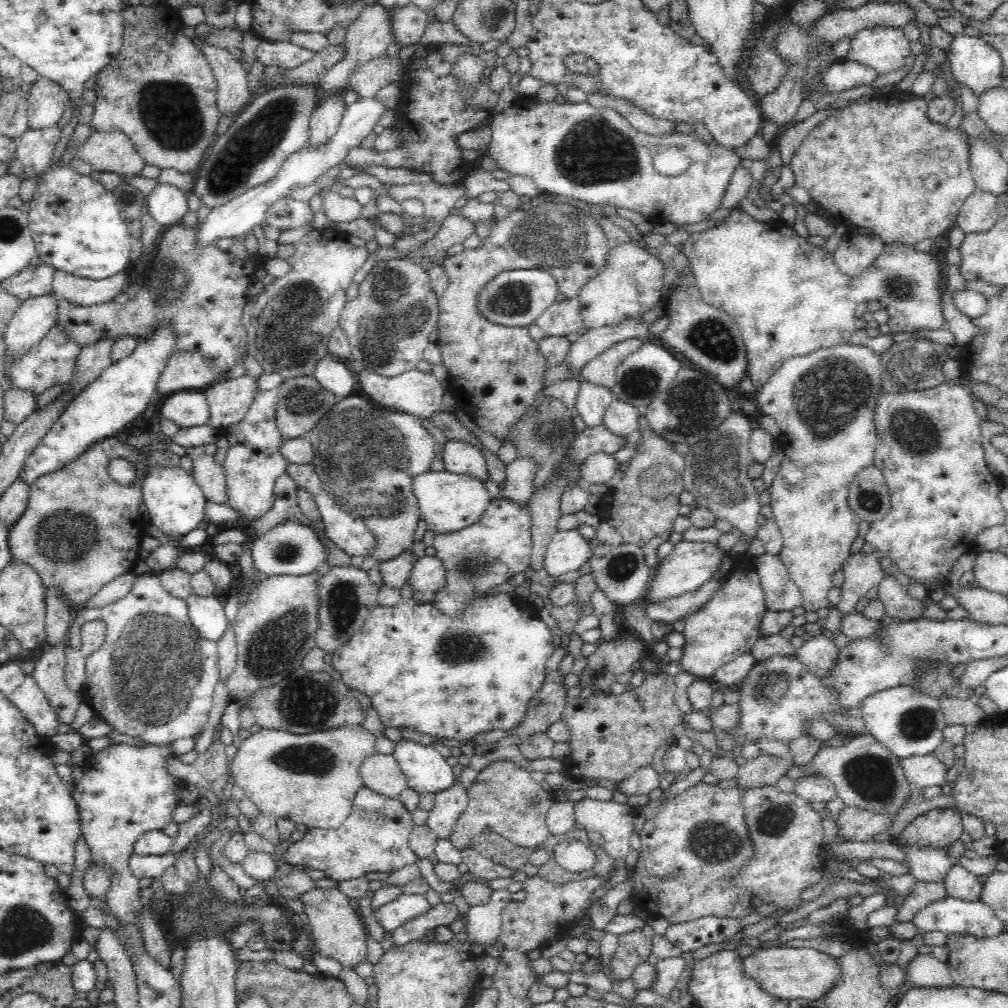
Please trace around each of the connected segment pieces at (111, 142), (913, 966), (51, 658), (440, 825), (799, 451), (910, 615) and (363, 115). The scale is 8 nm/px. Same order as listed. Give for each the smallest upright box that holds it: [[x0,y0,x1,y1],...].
[[75,129,145,178],[908,954,955,988],[32,640,81,725],[427,780,468,839],[756,344,885,611],[877,576,925,620],[196,98,385,247]]

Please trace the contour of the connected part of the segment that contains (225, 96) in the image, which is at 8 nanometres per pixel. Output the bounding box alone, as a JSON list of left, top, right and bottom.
[194,22,251,119]

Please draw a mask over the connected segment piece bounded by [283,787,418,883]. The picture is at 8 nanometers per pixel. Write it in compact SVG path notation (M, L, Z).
M362 787L354 797L351 813L338 828L306 828L304 837L293 842L284 852L283 858L293 865L324 870L327 878L337 880L338 883L341 880L364 877L368 872L392 872L415 863L418 858L409 845L409 836L414 826L412 813L402 805L399 798L384 796Z

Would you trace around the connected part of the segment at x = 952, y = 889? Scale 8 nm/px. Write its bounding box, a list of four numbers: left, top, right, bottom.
[942,865,982,902]

